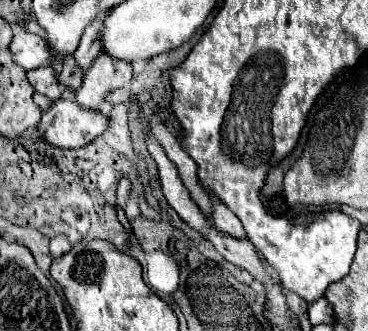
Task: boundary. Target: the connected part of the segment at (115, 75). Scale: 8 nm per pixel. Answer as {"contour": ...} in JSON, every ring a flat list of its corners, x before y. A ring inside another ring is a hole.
{"contour":[[99,55,87,75,83,77,81,89,75,93,77,105,93,111,105,111,109,107,107,95,113,89,129,87,131,83,131,65,115,63,107,55]]}

